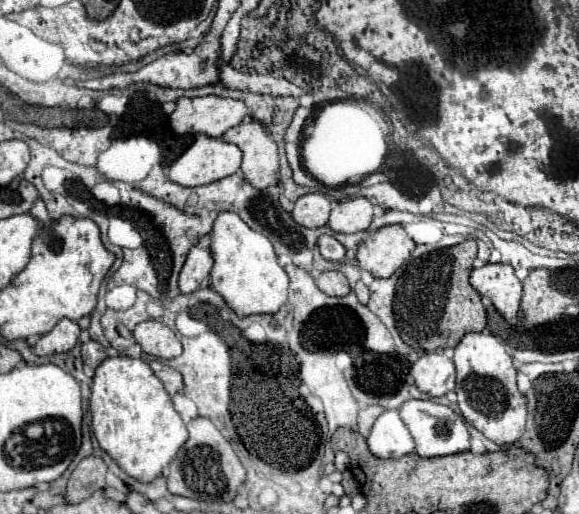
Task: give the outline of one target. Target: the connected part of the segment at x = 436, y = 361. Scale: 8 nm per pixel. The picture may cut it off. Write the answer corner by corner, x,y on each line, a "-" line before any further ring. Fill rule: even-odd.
426,352
420,360
416,360
410,368
410,376
414,384
432,398
444,396
448,390
454,388
454,360
448,352

